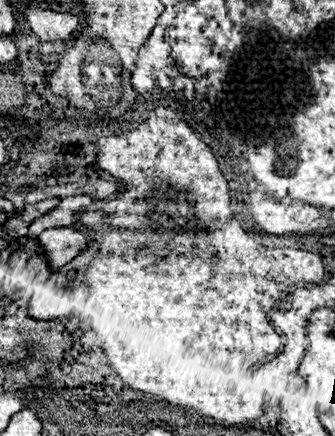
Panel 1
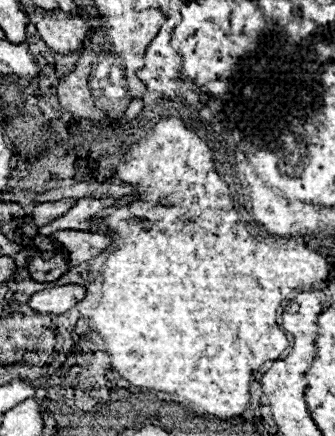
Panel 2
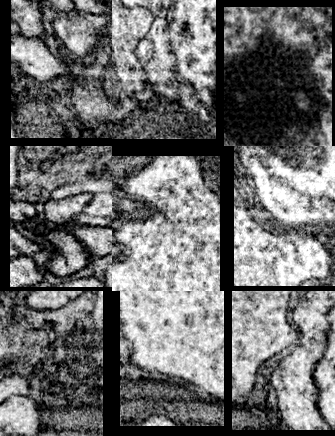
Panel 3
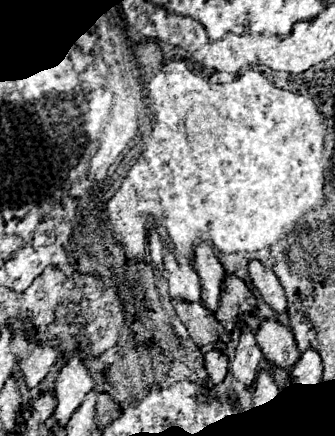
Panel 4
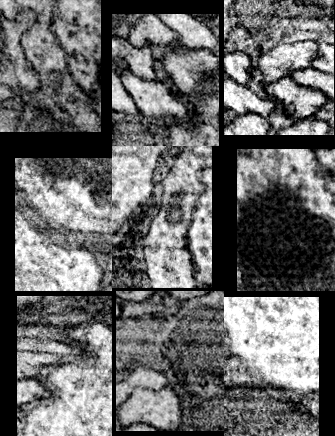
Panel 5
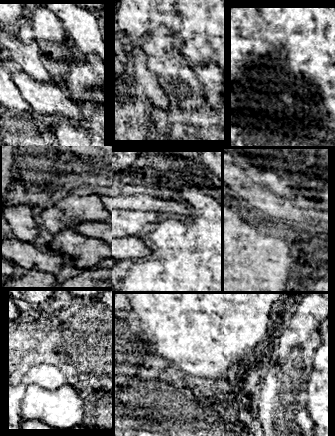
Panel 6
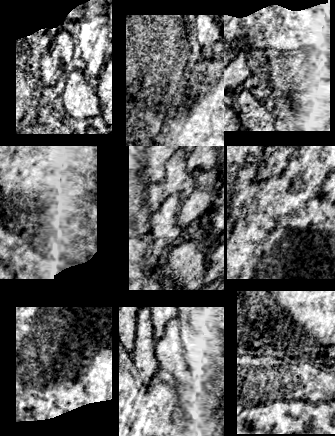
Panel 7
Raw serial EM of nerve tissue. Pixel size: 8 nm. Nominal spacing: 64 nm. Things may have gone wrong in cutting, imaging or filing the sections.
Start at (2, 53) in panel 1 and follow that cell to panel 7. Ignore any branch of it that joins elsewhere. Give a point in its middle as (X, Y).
(163, 224)

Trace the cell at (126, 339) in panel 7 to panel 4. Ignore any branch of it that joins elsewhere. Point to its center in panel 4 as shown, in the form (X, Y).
(238, 301)

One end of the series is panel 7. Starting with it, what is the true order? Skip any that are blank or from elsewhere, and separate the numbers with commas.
7, 6, 5, 4, 3, 2, 1

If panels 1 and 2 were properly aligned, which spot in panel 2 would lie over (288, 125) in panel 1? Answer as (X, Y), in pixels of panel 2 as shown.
(295, 128)

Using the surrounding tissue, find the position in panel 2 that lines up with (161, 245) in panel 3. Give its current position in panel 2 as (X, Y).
(165, 235)

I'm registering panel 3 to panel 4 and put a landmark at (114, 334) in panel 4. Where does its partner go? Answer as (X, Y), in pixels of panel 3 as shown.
(85, 123)

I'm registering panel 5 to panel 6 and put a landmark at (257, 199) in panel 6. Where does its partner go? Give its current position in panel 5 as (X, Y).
(56, 208)

